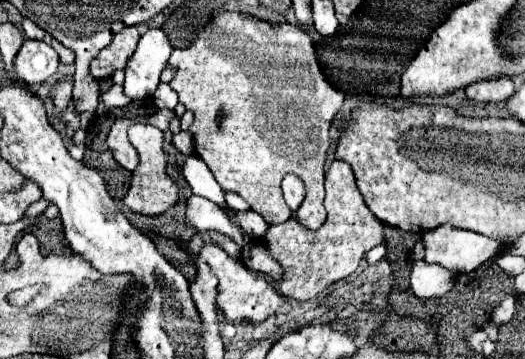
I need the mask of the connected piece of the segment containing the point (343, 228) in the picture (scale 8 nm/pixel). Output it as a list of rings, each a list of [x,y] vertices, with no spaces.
[[[333,161],[325,176],[325,191],[324,206],[328,214],[320,229],[310,231],[300,225],[296,217],[290,217],[286,223],[270,225],[260,239],[260,245],[264,245],[282,265],[282,277],[272,279],[276,291],[301,302],[316,297],[331,284],[352,275],[364,253],[384,241],[382,221],[378,221],[364,203],[362,193],[356,187],[354,171],[348,163]]]

